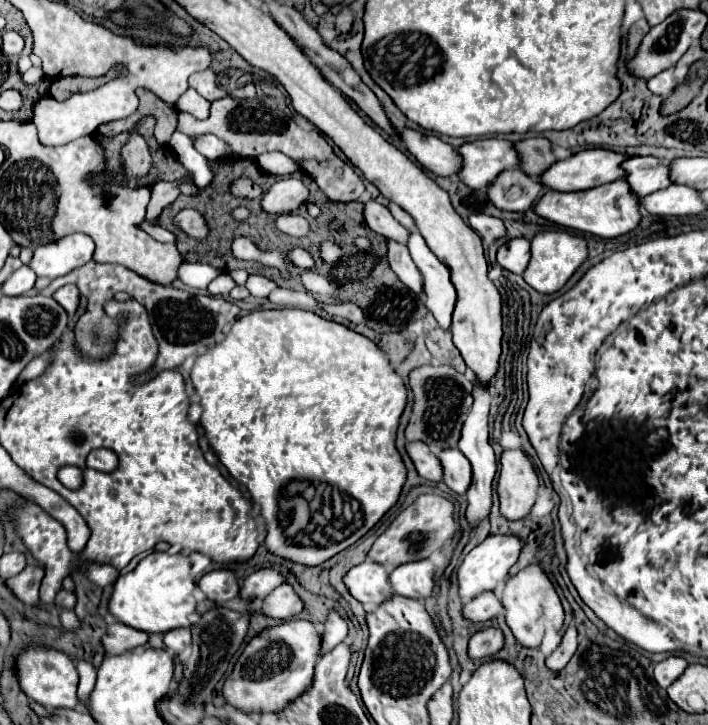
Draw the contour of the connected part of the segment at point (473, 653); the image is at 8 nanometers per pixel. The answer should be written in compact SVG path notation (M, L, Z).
M483 628L479 632L475 632L469 640L469 656L471 658L487 658L487 656L495 656L505 644L505 636L503 632L499 632L499 628Z

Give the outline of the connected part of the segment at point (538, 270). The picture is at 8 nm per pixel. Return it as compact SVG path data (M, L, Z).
M539 232L531 240L531 262L523 272L525 282L541 294L553 294L565 286L573 272L587 260L587 242L581 236L569 232Z

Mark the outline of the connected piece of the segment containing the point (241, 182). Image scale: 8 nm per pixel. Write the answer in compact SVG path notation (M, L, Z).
M249 178L235 180L233 182L233 188L237 190L237 194L235 194L237 198L249 198L249 200L253 200L253 198L257 198L257 196L263 194L263 190L255 182L251 182Z

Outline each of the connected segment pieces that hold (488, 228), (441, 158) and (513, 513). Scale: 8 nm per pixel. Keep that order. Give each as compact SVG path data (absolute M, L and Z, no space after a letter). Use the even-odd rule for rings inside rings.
M471 214L469 216L469 226L483 238L483 240L497 240L507 234L503 220L495 216L485 216L485 214Z
M397 128L395 132L397 138L405 144L407 152L415 156L415 160L423 168L435 172L437 176L449 176L449 178L453 178L459 172L461 158L453 146L445 144L437 136L421 134L413 128Z
M521 448L503 450L499 480L497 480L501 514L509 520L525 518L535 504L537 486L539 480L527 454Z

